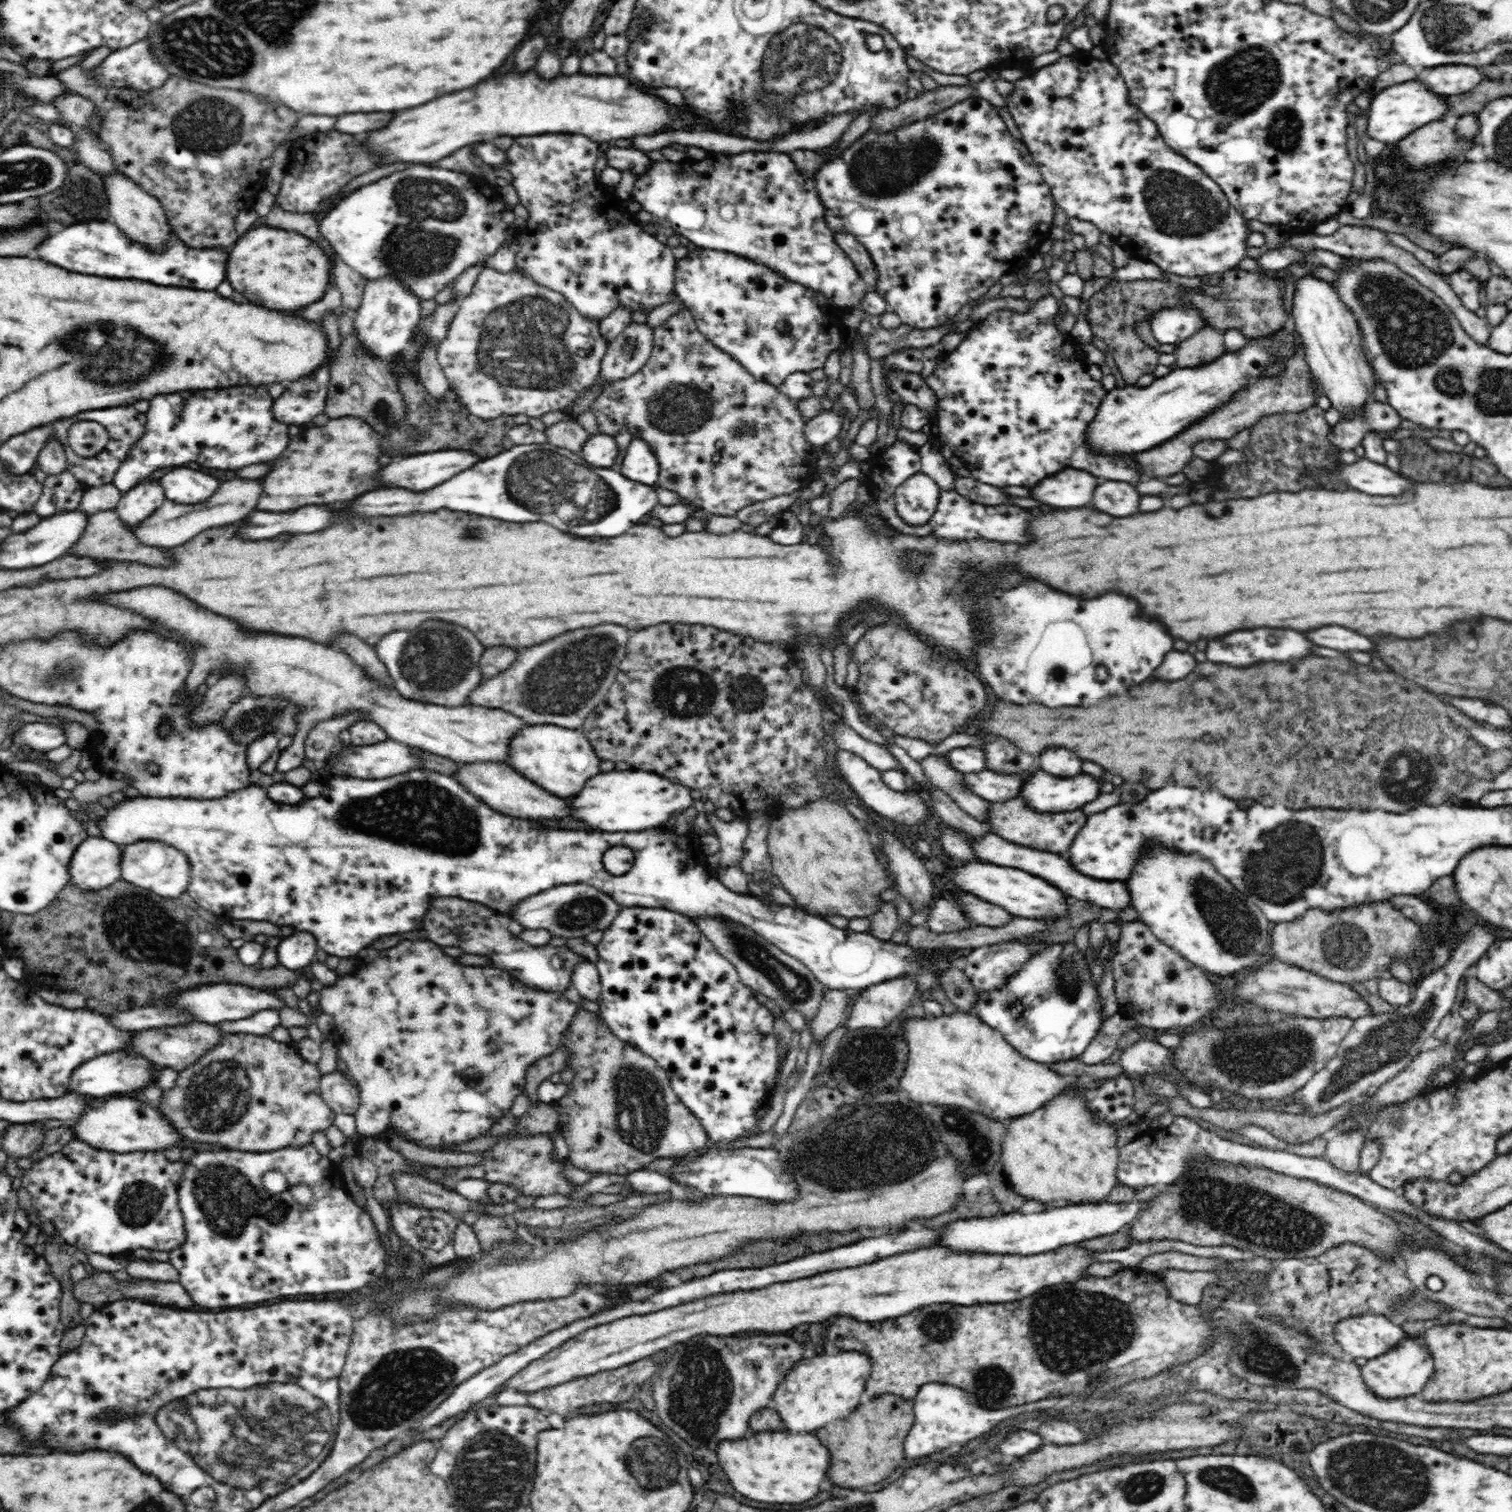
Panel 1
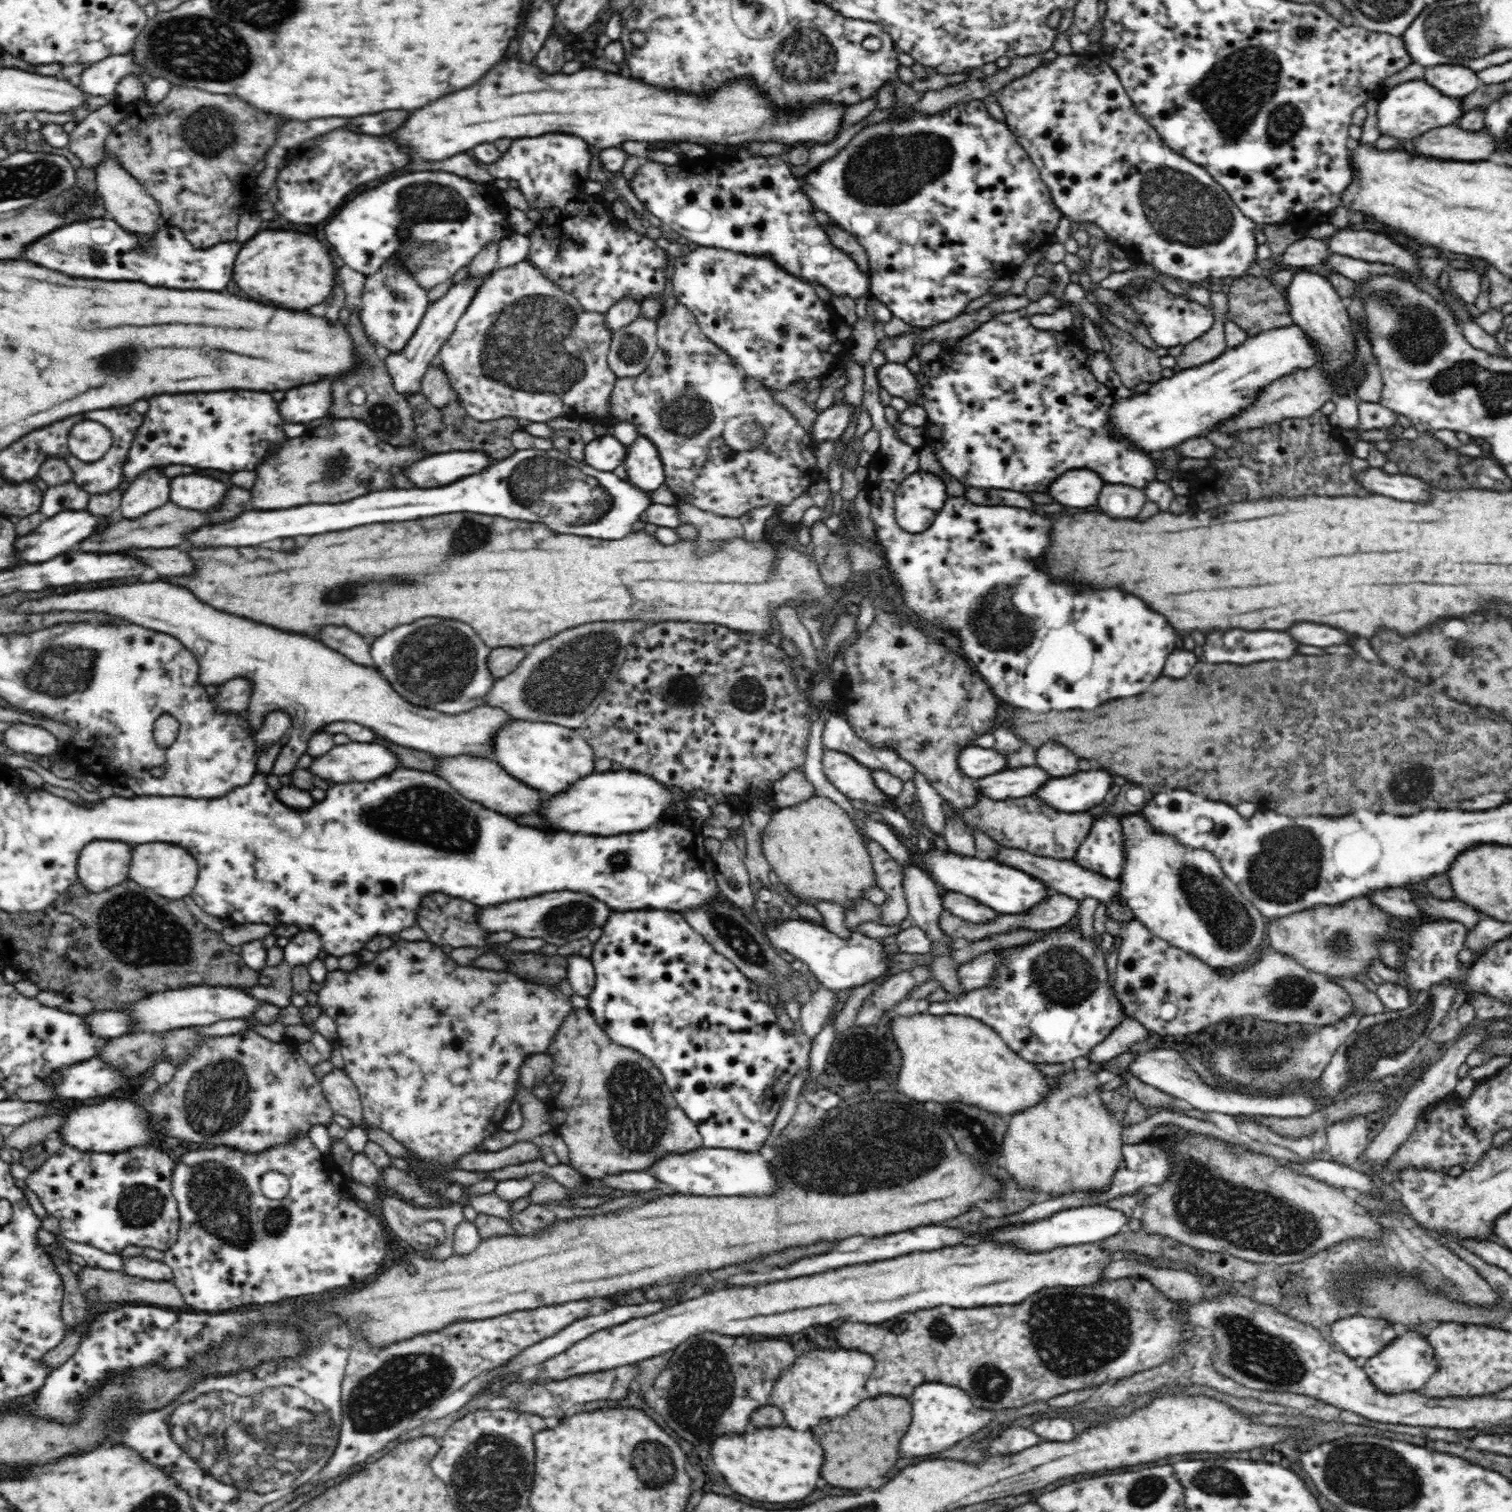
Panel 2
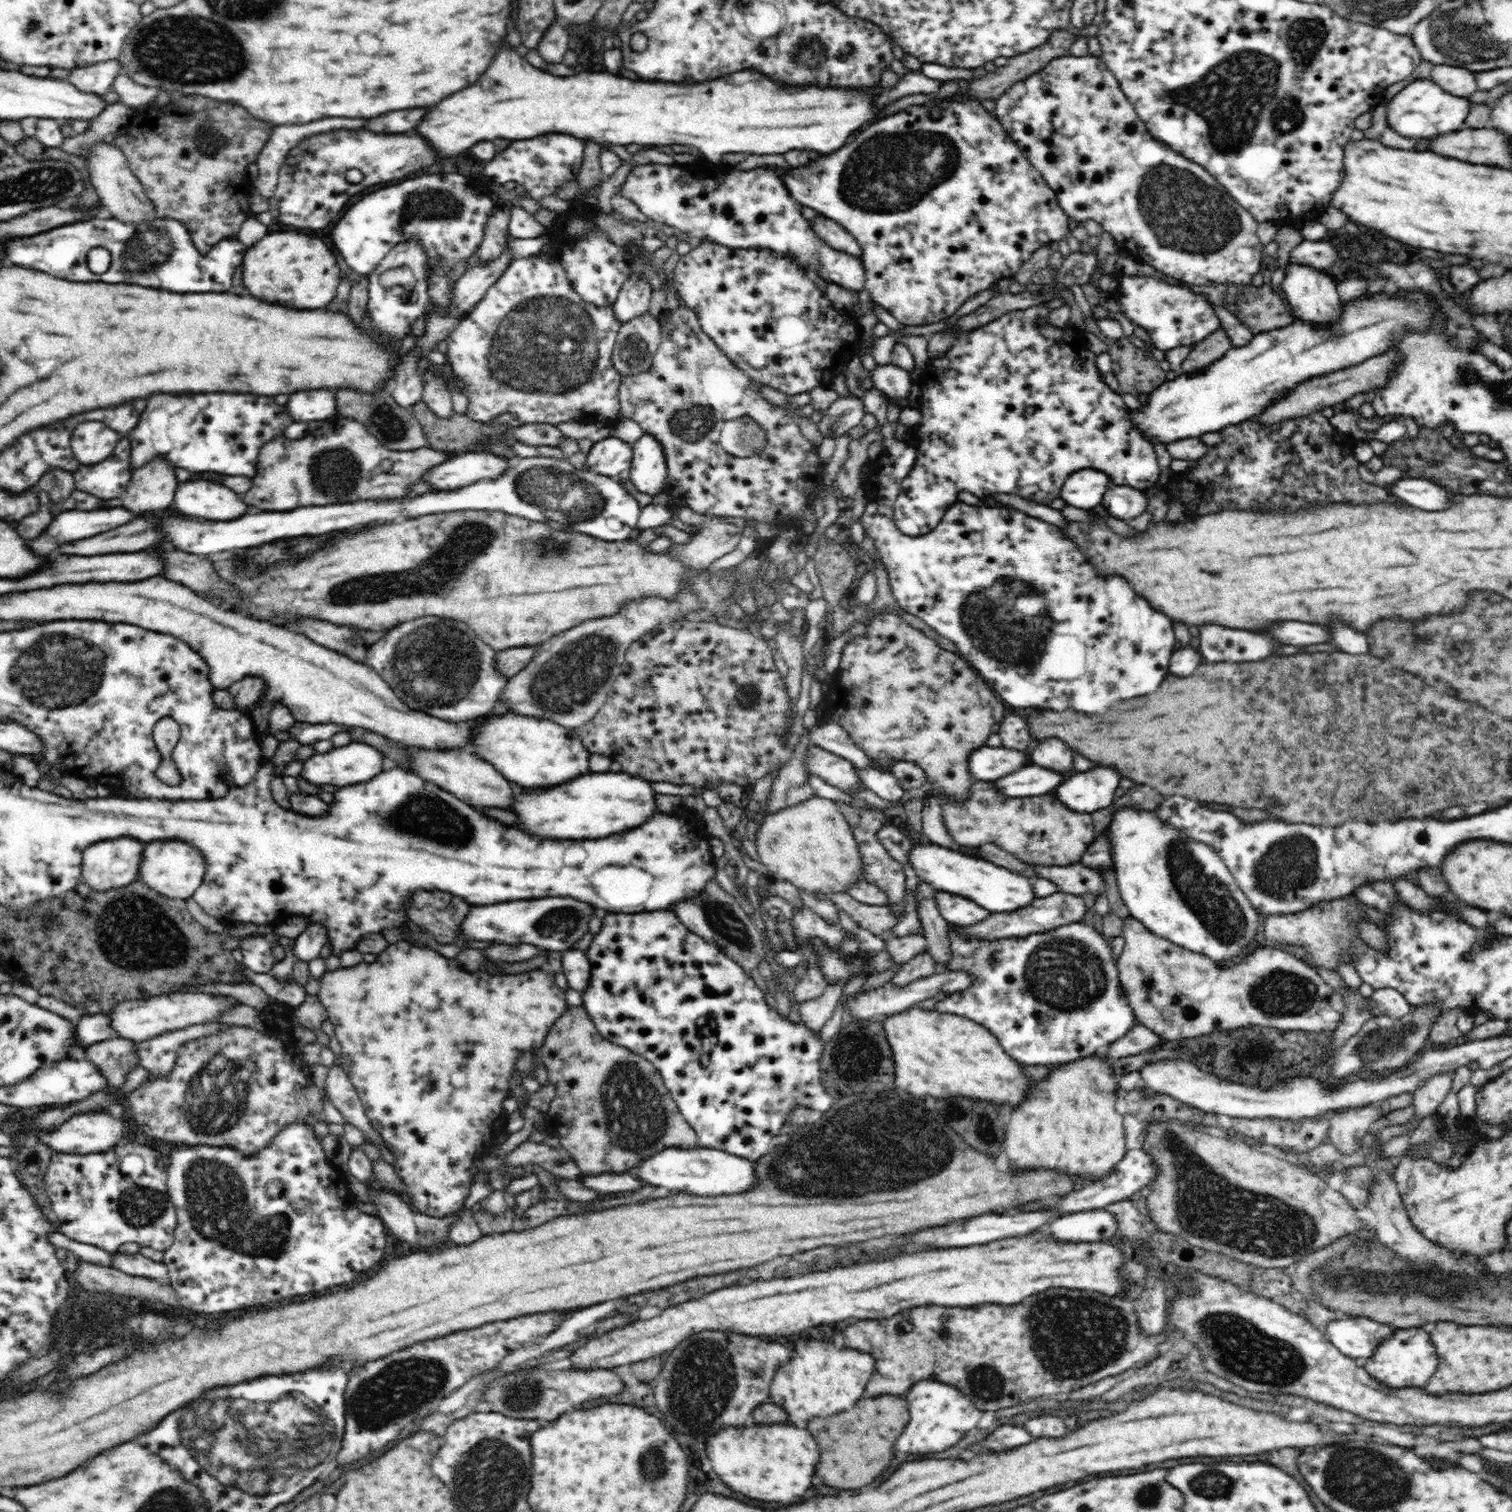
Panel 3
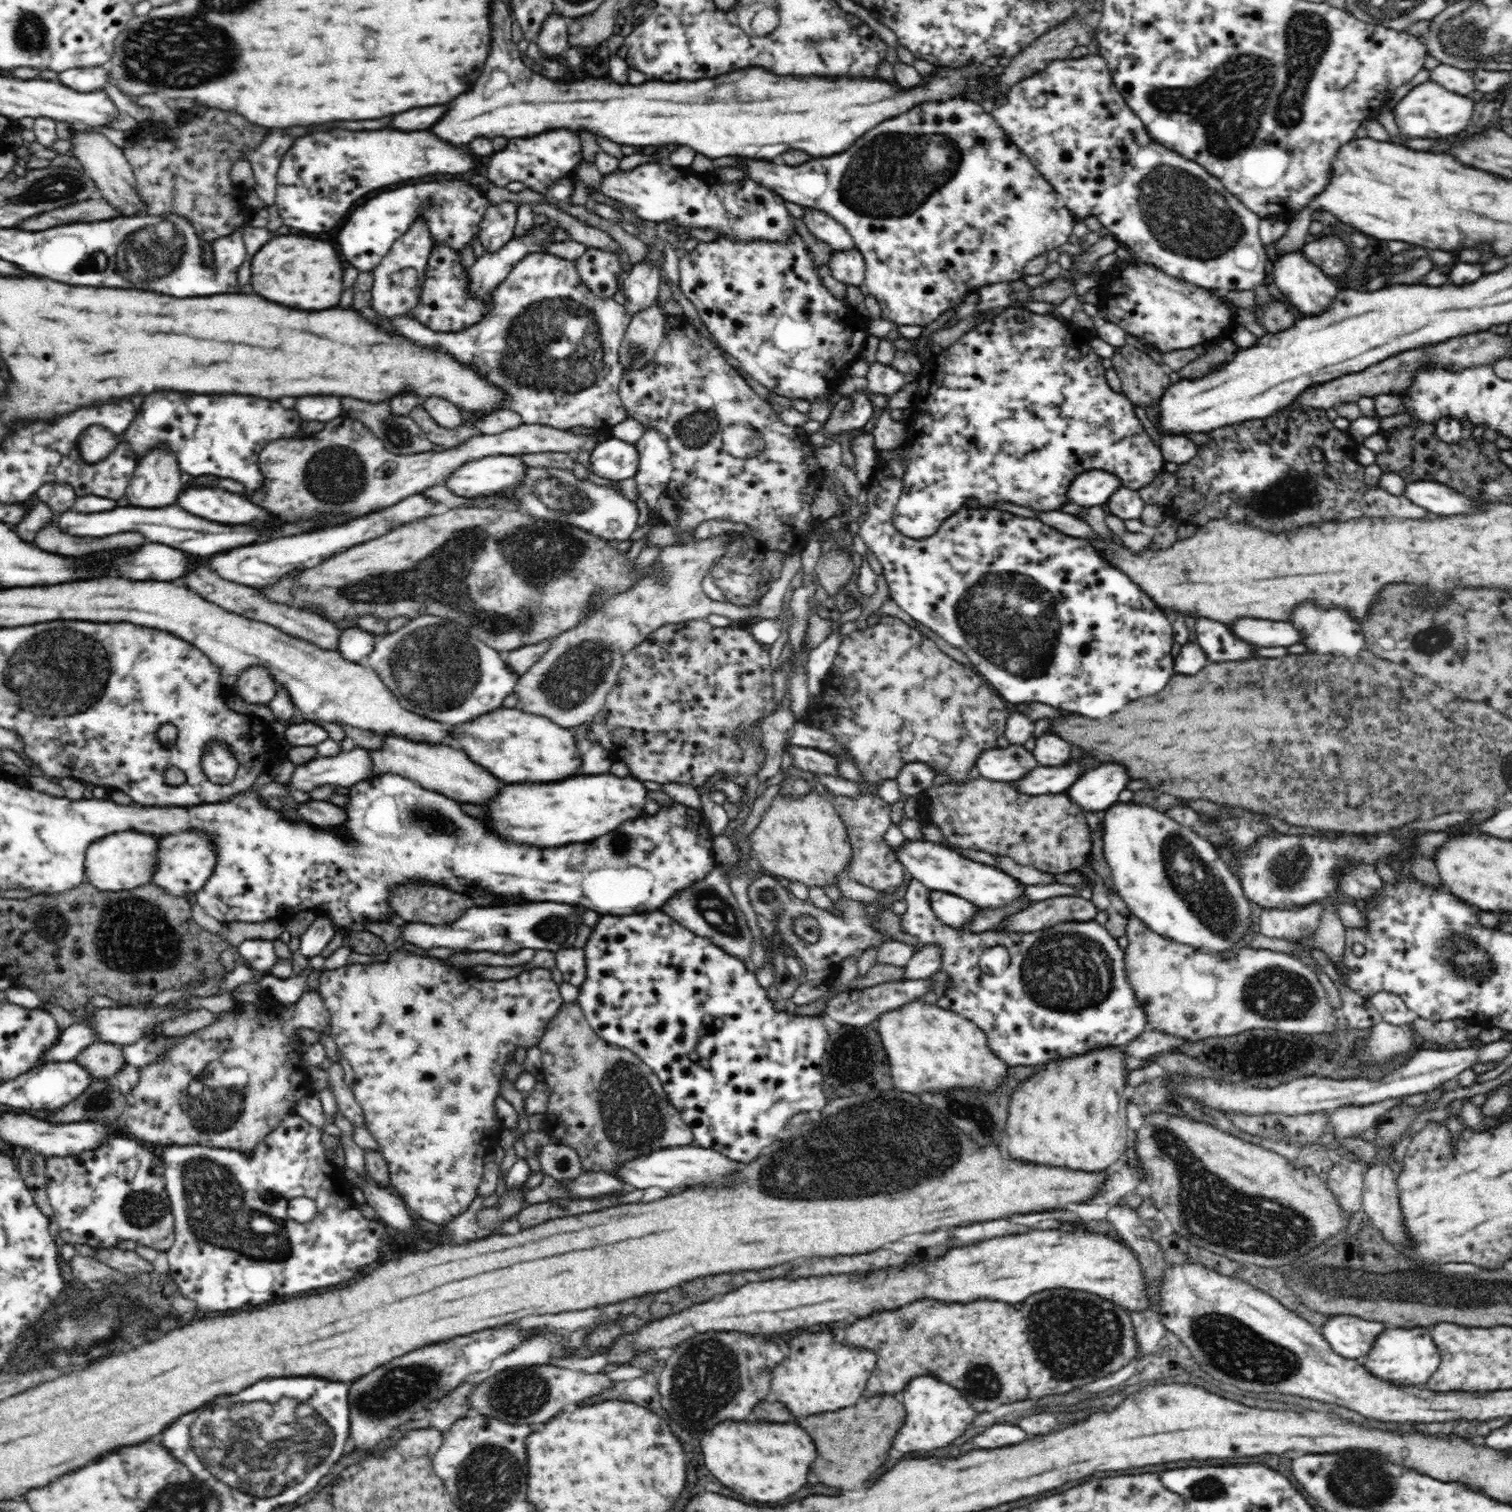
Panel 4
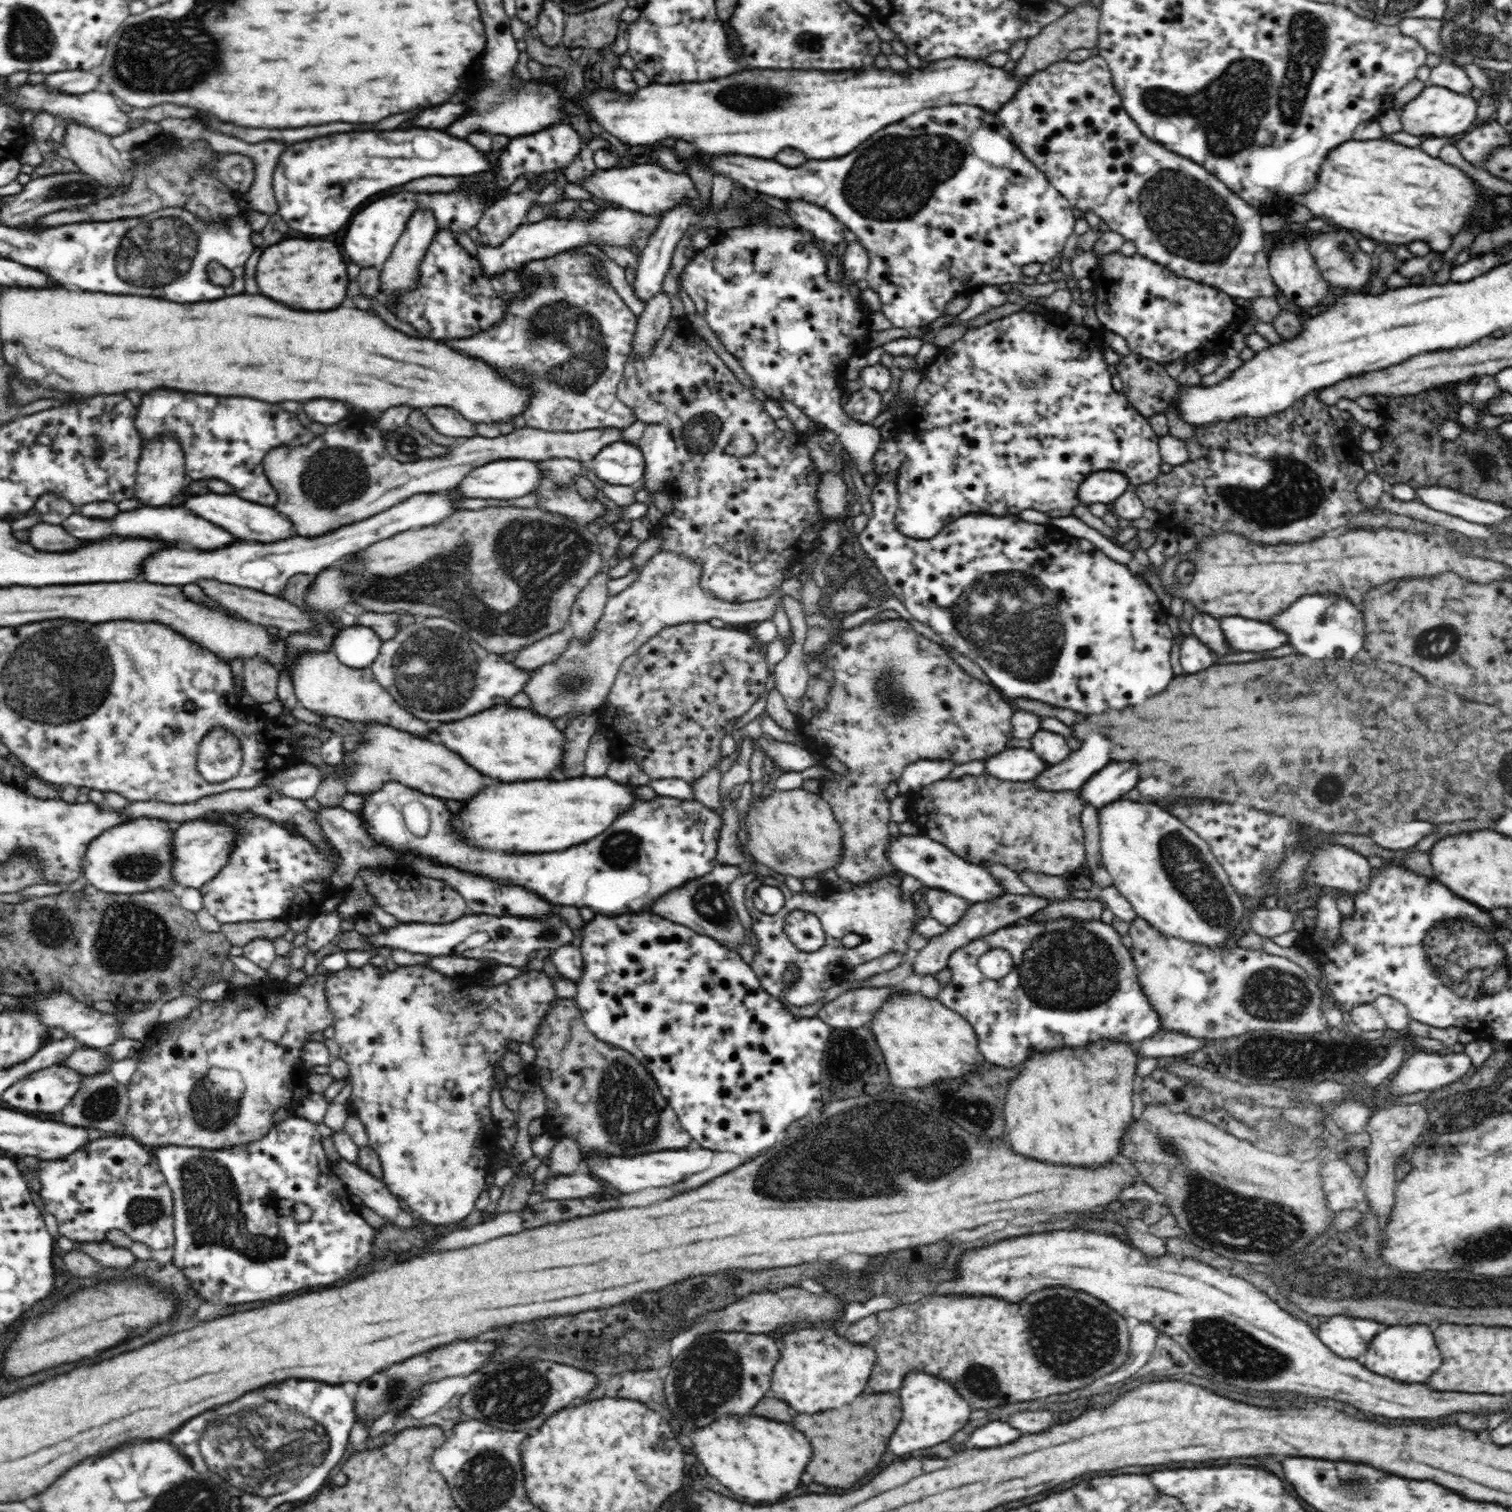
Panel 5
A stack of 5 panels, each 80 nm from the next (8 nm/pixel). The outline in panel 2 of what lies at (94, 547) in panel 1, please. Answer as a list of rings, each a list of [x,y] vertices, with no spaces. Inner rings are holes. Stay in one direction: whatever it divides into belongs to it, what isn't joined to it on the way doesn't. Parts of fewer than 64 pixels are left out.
[[[178,548],[166,550],[128,550],[128,556],[140,558],[144,564],[152,566],[160,576],[172,576],[172,572],[184,572],[188,568],[188,560],[184,560],[184,552]]]

